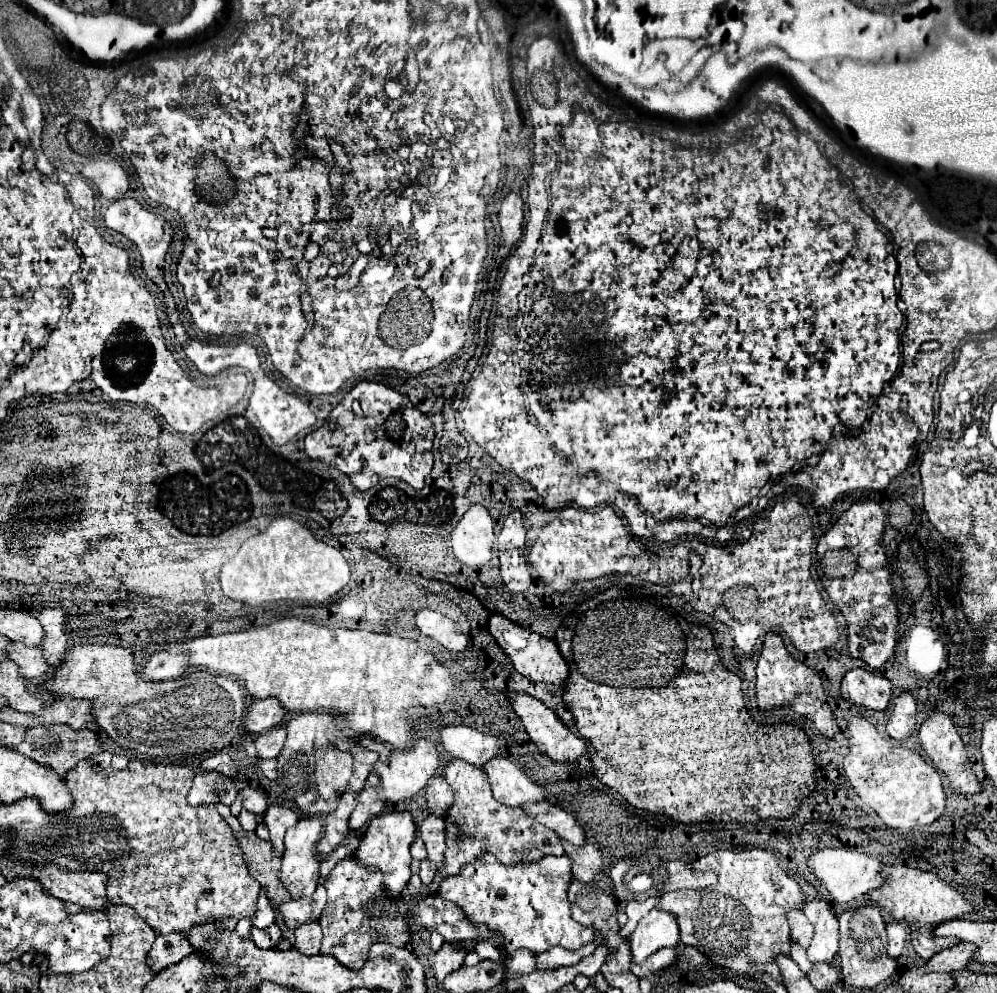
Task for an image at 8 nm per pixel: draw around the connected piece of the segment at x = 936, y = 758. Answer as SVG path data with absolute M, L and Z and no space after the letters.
M939 712L939 714L931 716L931 718L927 718L921 724L921 728L919 728L919 742L921 742L921 748L925 750L925 754L931 758L931 762L947 776L949 786L955 792L959 792L959 794L975 794L975 792L981 792L981 782L977 780L977 776L971 770L971 762L967 758L965 744L961 742L961 736L957 734L955 724L953 724L953 718L949 714Z

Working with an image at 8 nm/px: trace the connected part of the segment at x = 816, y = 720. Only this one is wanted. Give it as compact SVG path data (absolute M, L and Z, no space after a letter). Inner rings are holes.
M769 632L765 636L763 648L761 648L761 656L759 656L759 664L757 664L757 702L763 710L777 708L777 706L793 708L795 712L807 716L817 726L817 730L827 738L835 738L835 734L839 734L837 720L827 704L821 676L813 668L795 660L787 652L783 638L775 632Z

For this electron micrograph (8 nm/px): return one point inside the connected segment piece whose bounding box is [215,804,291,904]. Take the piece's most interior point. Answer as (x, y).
(264, 865)

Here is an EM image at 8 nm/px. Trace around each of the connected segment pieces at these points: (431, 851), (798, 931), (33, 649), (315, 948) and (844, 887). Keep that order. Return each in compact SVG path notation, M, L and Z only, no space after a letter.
M427 816L421 826L419 826L419 834L427 846L427 854L429 860L435 862L437 868L441 868L441 860L443 860L443 852L445 852L445 826L443 826L443 818L439 816Z
M791 912L787 914L787 920L789 920L789 926L791 926L791 940L797 942L799 946L807 948L811 944L811 936L813 936L809 920L803 914L791 918Z
M15 642L13 644L13 656L11 660L21 668L21 674L29 680L39 680L49 672L49 664L45 662L43 650L37 646L25 646Z
M307 922L307 924L297 926L295 936L297 936L295 948L297 948L301 954L317 954L317 952L319 952L321 938L323 938L319 922Z
M825 848L825 850L815 852L809 858L811 872L827 888L827 892L831 894L831 898L835 902L849 902L849 900L859 898L859 896L863 896L863 894L867 894L887 882L881 876L883 862L879 862L877 858L857 858L857 856L863 856L863 854L853 852L853 850L845 850L845 848Z

